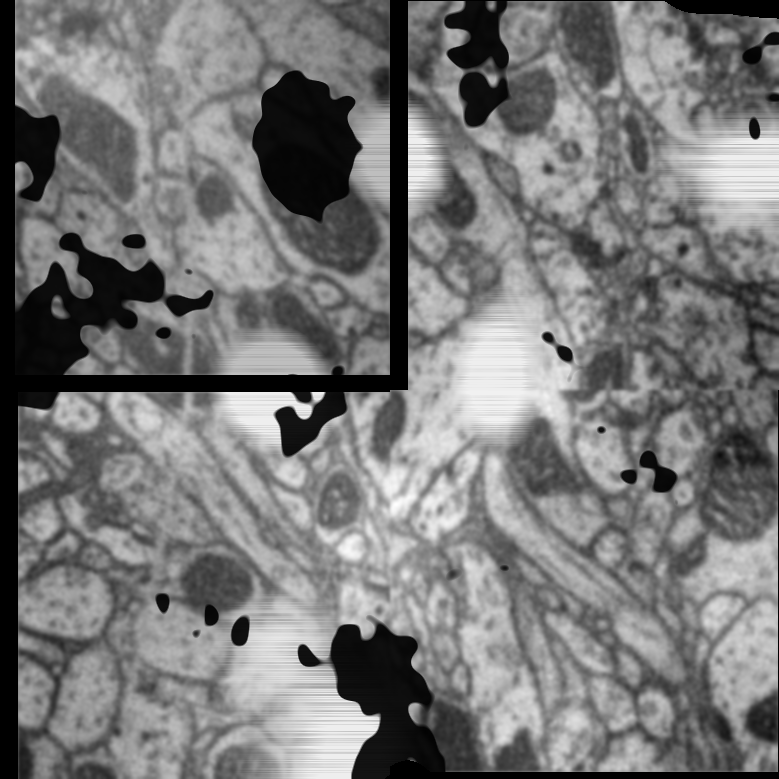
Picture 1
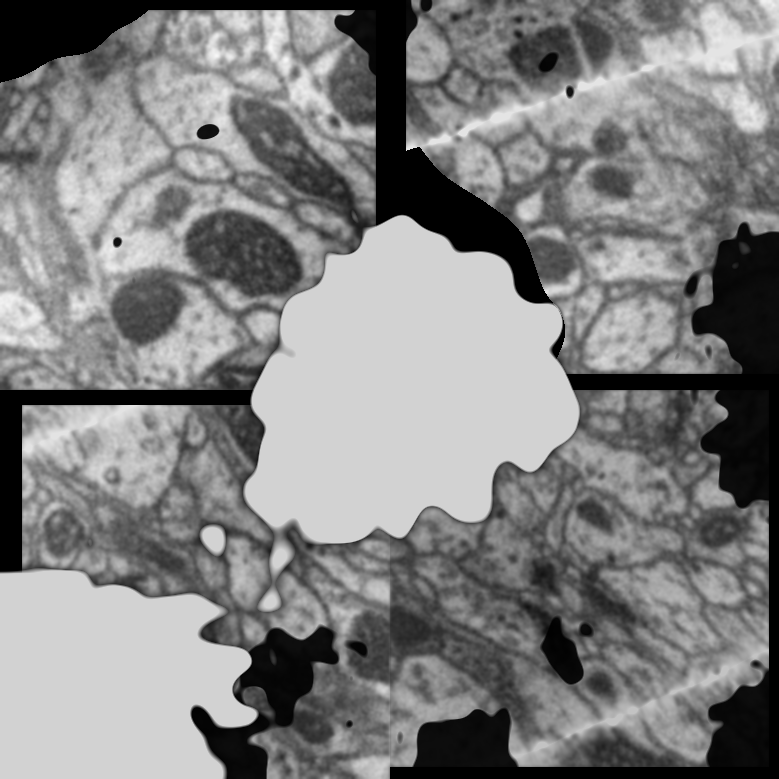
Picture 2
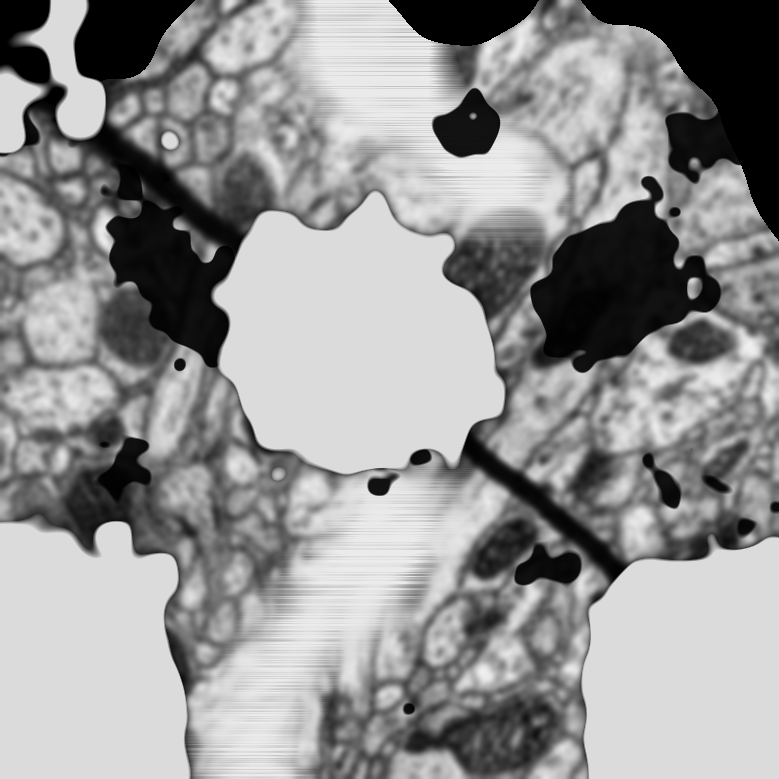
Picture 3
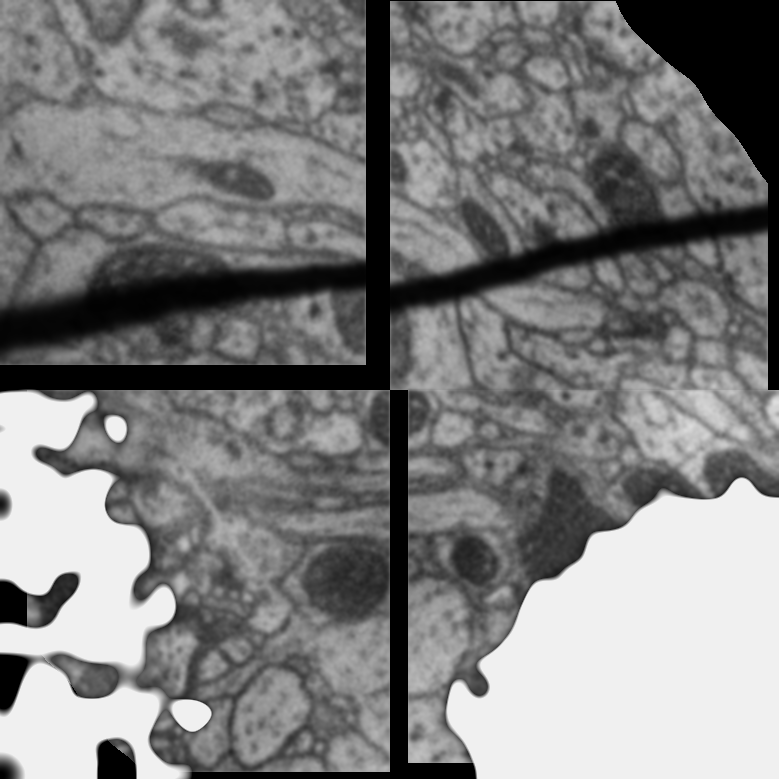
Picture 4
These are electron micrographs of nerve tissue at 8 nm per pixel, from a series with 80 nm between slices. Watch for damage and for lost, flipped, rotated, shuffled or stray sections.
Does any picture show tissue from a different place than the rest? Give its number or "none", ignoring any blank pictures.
none

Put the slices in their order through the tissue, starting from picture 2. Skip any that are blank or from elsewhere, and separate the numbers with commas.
2, 1, 3, 4

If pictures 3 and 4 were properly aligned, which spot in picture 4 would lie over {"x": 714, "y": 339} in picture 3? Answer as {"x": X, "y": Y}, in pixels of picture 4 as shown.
{"x": 176, "y": 23}

